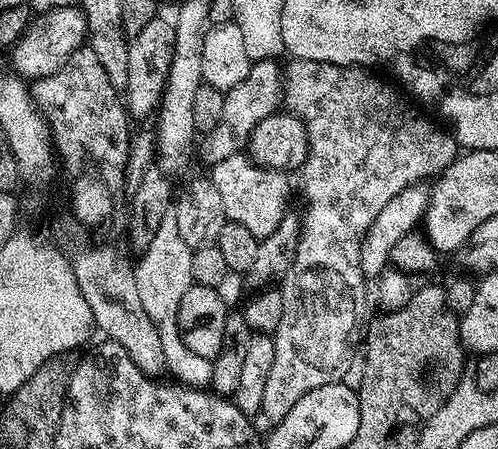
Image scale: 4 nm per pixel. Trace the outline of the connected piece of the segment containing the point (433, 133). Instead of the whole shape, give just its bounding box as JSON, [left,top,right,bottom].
[260,58,458,424]

